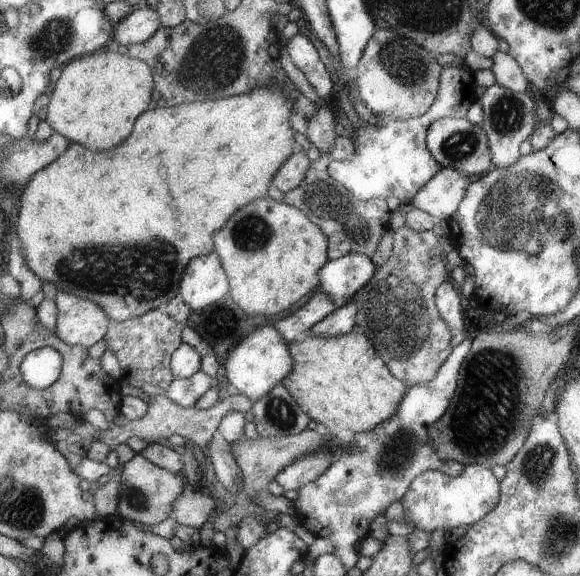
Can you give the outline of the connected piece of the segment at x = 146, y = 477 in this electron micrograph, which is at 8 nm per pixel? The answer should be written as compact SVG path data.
M136 453L132 460L119 469L122 472L122 488L120 488L120 498L116 506L117 516L149 527L171 517L172 502L175 502L176 498L189 488L187 478L182 473L174 474L174 472L155 466L141 453Z

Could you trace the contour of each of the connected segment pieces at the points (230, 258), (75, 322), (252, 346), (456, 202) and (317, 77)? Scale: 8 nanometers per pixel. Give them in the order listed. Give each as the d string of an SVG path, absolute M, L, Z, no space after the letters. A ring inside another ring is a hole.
M268 196L244 206L220 234L215 252L230 279L229 298L238 312L276 316L290 312L320 282L319 272L330 261L330 240L306 214Z
M57 290L54 302L58 308L55 334L68 345L89 349L108 332L108 315L98 304L76 294Z
M258 326L252 334L248 334L232 352L222 365L225 378L240 394L255 403L275 389L284 378L288 377L295 368L288 340L273 326Z
M442 168L416 194L410 204L412 208L422 210L438 221L448 221L459 209L466 194L466 186L468 180L464 172L454 168Z
M294 34L288 40L285 48L288 50L290 60L296 65L296 68L299 68L305 74L306 79L315 88L318 96L326 101L328 94L334 88L334 84L332 84L330 72L324 66L324 62L320 60L320 54L318 54L314 42L310 40L310 36Z

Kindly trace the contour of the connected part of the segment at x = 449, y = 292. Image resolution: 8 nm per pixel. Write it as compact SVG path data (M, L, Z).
M444 282L435 294L436 306L439 306L439 314L448 323L451 331L456 334L464 328L464 311L462 298L458 294L453 283Z

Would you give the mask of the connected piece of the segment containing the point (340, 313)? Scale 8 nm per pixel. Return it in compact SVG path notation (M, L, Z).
M350 301L348 305L338 307L336 312L320 320L313 328L310 328L310 334L314 336L340 336L350 333L356 326L356 314L360 310L359 306Z

